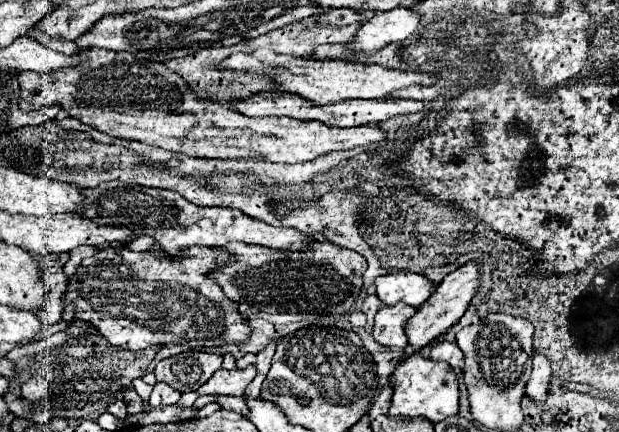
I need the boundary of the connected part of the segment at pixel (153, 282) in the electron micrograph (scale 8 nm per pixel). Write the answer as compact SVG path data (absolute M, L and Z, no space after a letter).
M107 247L93 257L81 261L69 283L67 301L75 305L75 319L91 323L101 333L101 337L121 349L135 351L149 345L189 345L191 349L203 351L227 343L241 343L247 341L251 329L247 321L239 315L237 305L227 299L219 285L207 275L213 265L227 263L227 259L227 251L211 247L189 247L183 249L183 253L177 257L163 253L135 253L127 247Z

